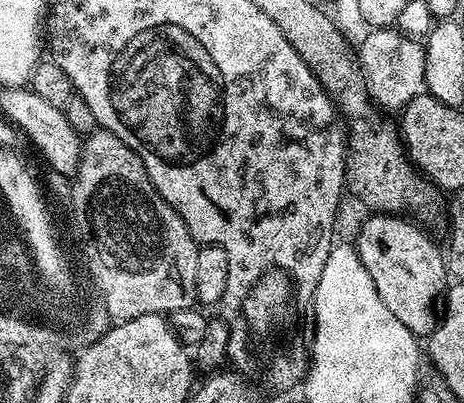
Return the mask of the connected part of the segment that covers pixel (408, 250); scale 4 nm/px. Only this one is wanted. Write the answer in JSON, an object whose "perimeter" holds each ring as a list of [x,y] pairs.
{"perimeter":[[[370,214],[358,232],[356,247],[372,276],[380,298],[417,338],[429,338],[437,330],[440,301],[448,291],[448,260],[438,244],[418,224],[402,214]]]}

